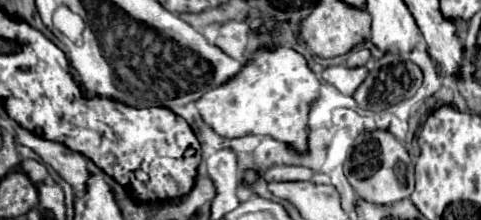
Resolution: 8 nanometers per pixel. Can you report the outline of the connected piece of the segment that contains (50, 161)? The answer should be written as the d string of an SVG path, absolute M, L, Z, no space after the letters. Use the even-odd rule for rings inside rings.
M27 129L17 131L17 143L31 147L47 165L51 165L75 189L75 193L87 191L87 179L91 179L93 167L85 155L79 155L77 151L71 151L61 143L39 139L37 135L31 135Z

